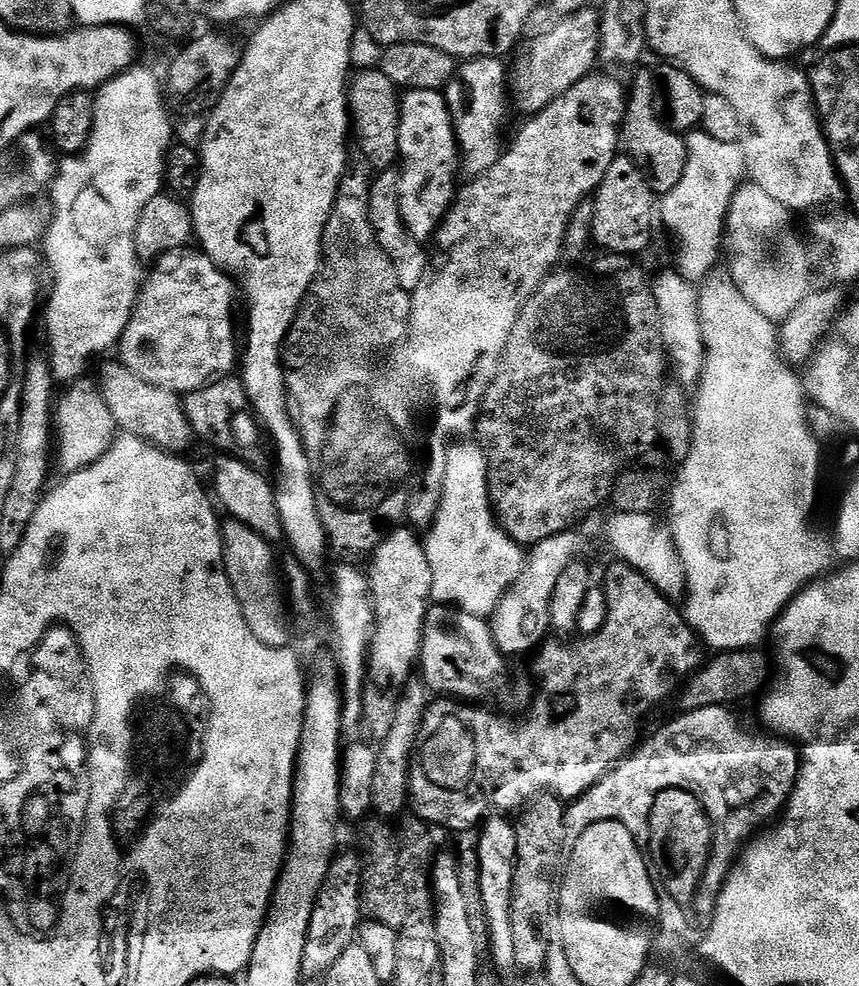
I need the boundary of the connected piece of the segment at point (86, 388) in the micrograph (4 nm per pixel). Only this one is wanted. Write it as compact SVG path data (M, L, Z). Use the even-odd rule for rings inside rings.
M77 379L69 383L64 397L54 404L54 464L61 468L61 473L77 472L89 468L98 458L110 450L117 438L118 429L99 387L88 380Z

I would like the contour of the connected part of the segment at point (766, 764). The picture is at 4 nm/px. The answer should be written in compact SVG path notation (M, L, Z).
M706 706L698 710L686 710L680 716L656 731L646 742L637 745L631 754L623 758L594 787L588 789L565 809L565 828L568 832L581 832L592 824L616 821L624 825L637 840L649 835L651 808L656 796L668 789L681 789L706 802L710 810L720 810L722 800L740 798L736 810L744 809L744 816L756 816L771 825L788 807L788 800L800 773L801 753L797 745L787 738L763 731L751 732L740 725L733 709L728 706Z

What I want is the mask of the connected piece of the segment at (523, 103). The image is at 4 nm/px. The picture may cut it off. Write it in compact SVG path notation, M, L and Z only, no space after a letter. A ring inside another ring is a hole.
M595 7L584 8L572 16L565 16L549 32L544 32L525 52L517 51L516 65L510 68L510 84L514 89L514 104L521 108L524 114L541 112L550 102L554 102L566 90L570 90L582 77L589 75L592 68L598 64L600 49L600 18Z

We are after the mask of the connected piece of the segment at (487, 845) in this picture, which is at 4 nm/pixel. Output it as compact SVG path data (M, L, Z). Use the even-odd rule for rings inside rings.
M496 814L483 821L484 829L478 840L478 890L484 908L490 936L490 952L495 964L500 968L515 965L514 938L512 938L511 906L513 874L517 856L516 829L513 821Z

